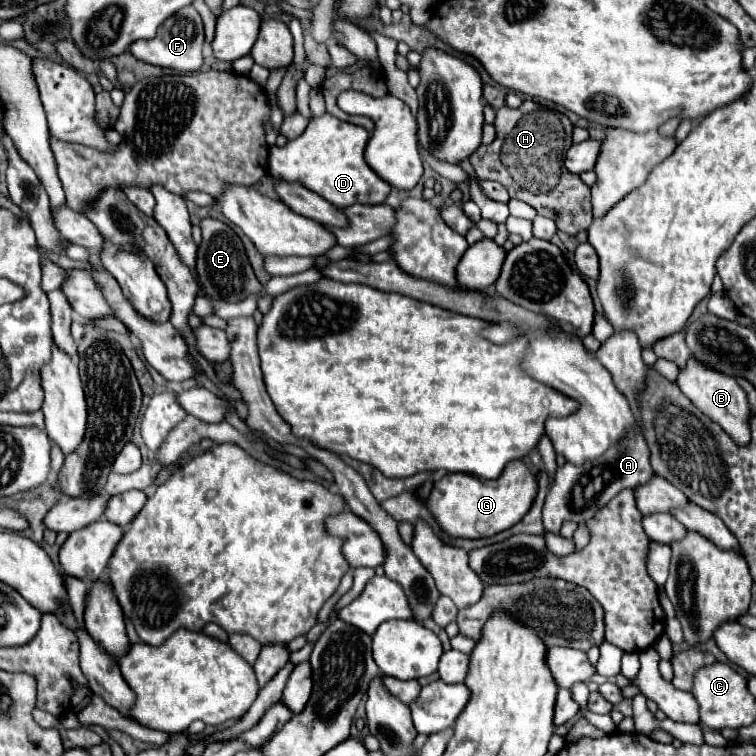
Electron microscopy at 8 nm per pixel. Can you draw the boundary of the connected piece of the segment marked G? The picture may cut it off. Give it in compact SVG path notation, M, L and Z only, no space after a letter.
M509 462L503 476L485 482L471 474L445 474L431 490L427 508L439 528L451 538L489 538L517 524L533 504L537 494L537 478L525 462Z

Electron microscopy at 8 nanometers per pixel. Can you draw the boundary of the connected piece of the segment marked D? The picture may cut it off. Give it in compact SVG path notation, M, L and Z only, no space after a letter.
M331 114L309 120L305 132L285 146L269 148L269 174L273 178L285 178L285 182L301 182L311 192L323 196L337 208L353 204L383 204L391 186L381 180L365 162L363 152L369 134L365 128L341 122Z

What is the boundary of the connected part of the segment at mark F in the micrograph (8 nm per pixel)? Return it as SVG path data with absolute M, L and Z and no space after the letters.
M185 6L179 12L175 12L173 16L169 16L157 30L155 38L151 40L137 40L133 42L133 46L129 48L129 52L147 64L153 66L161 66L161 68L173 68L177 72L197 72L203 64L201 58L201 48L203 48L203 22L199 12L193 6Z

